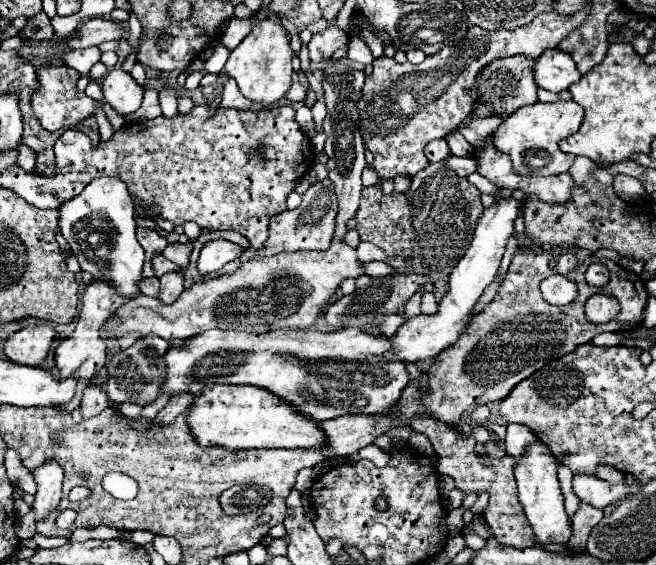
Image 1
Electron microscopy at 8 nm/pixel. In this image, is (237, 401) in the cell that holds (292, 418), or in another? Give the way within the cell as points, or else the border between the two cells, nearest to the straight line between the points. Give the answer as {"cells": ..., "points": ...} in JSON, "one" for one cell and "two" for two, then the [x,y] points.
{"cells":"one","points":[[256,408],[249,400]]}

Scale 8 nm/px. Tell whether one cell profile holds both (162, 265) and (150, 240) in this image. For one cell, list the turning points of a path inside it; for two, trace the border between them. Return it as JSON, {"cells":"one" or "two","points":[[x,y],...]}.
{"cells":"two","points":[[154,277],[153,267],[151,264],[152,253],[162,252]]}

